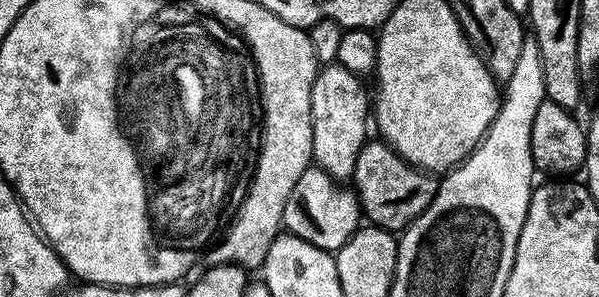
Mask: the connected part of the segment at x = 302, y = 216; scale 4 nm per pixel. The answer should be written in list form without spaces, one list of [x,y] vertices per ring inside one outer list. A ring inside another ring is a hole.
[[[310,166],[303,170],[299,182],[295,182],[287,198],[287,206],[283,206],[281,222],[288,235],[298,236],[303,242],[311,242],[311,246],[336,254],[362,227],[363,213],[352,187],[333,180],[331,174],[321,168]]]

